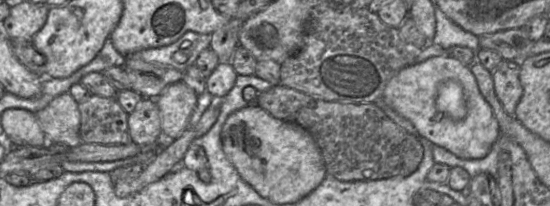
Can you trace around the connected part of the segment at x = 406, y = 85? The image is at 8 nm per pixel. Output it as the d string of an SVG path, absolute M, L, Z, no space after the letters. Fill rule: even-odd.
M450 55L432 57L404 67L389 80L382 99L408 119L421 136L461 159L484 158L502 134L494 112L482 96L470 67ZM448 80L455 81L465 96L467 115L461 120L453 120L436 109L438 89Z

